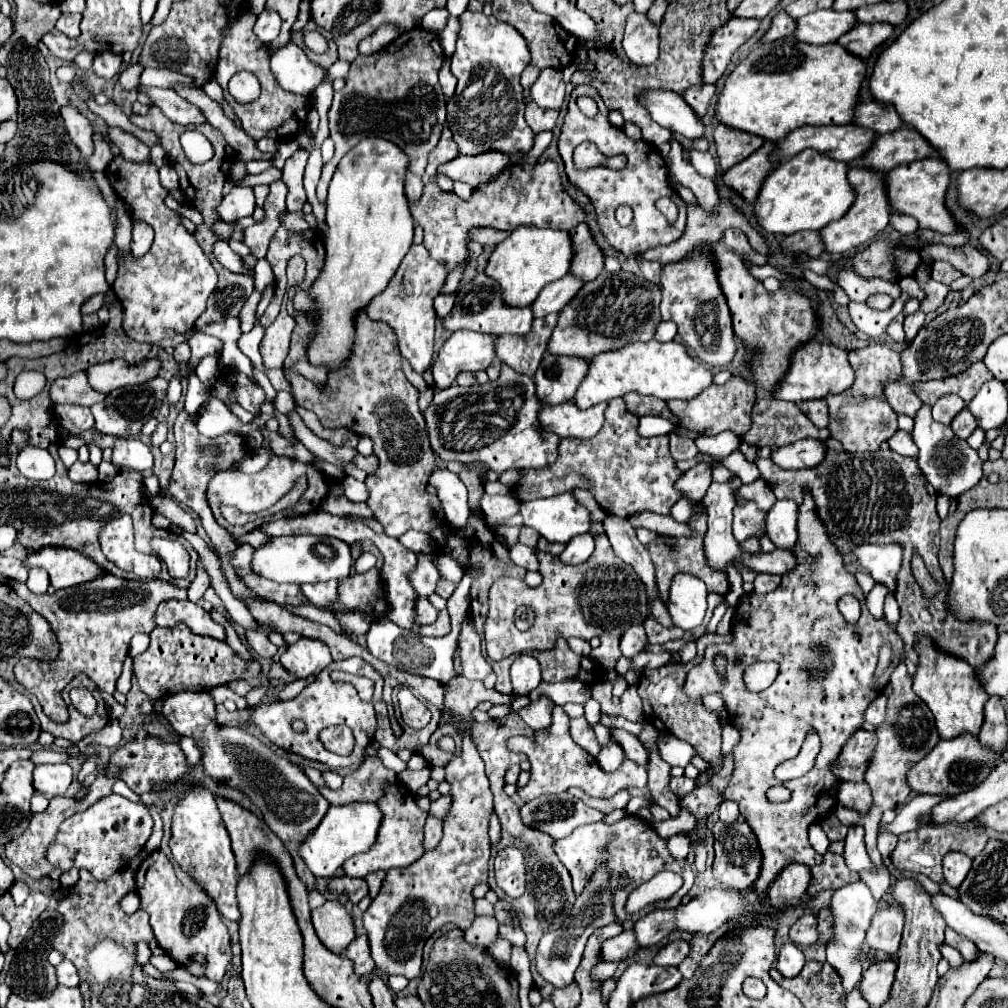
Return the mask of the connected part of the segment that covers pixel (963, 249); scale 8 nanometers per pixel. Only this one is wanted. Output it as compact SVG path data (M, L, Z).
M926 245L924 247L924 259L928 261L948 261L958 271L962 271L968 277L982 277L988 271L988 257L982 249L972 245L960 245L960 247L948 247L948 245Z

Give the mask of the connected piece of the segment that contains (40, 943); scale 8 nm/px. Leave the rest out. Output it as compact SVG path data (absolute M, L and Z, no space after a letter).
M54 911L42 913L40 919L32 925L22 945L14 951L14 959L6 975L6 985L12 989L12 993L26 999L38 999L38 997L46 997L58 985L56 971L48 961L48 953L52 951L52 937L56 937L60 929L62 929L62 917Z

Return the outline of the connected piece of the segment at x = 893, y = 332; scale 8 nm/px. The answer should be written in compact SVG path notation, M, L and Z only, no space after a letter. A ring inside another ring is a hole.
M898 315L898 317L888 325L888 335L890 335L890 339L896 341L896 343L902 343L902 341L904 341L902 321L904 321L904 315Z

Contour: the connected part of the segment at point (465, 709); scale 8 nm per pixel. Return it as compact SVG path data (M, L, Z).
M454 677L444 685L444 713L440 717L440 725L454 725L462 737L462 753L450 759L444 767L446 781L450 783L452 805L444 817L444 835L440 843L432 851L426 851L410 867L390 869L378 897L364 913L372 959L376 961L376 969L380 973L416 979L422 969L422 947L426 939L446 923L468 929L476 917L472 915L472 889L474 885L488 881L488 819L494 811L492 793L484 775L484 761L470 737L470 727L474 723L472 711L480 701L484 701L484 691L488 689L482 681L470 681L464 677Z

